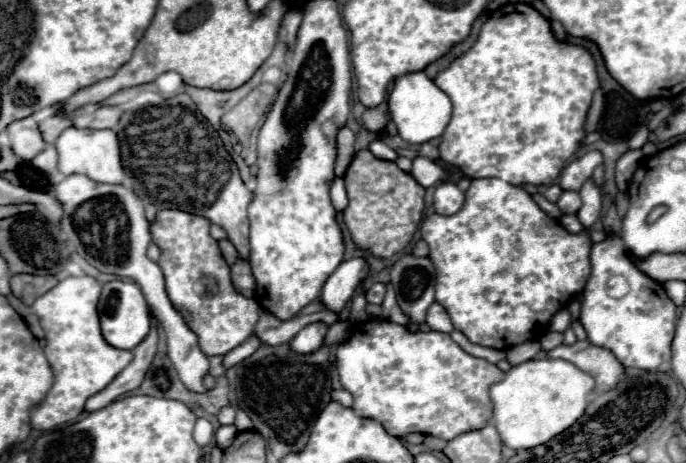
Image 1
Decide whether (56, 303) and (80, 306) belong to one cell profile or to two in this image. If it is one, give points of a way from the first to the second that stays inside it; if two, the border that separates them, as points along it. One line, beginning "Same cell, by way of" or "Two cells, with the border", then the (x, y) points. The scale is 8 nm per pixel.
Same cell, by way of (68, 303)

